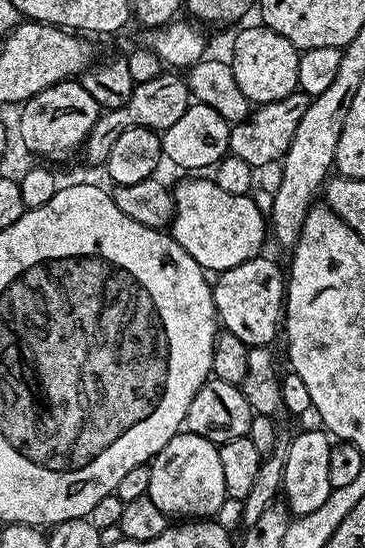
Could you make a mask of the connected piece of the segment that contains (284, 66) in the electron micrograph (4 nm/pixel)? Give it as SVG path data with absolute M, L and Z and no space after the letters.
M264 24L256 25L239 31L233 42L231 65L235 84L239 84L243 96L247 96L250 103L278 102L298 89L301 54L297 47L291 44L291 40L279 36L279 32L270 30Z

